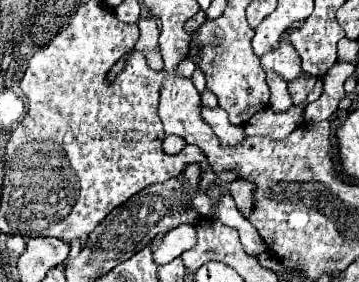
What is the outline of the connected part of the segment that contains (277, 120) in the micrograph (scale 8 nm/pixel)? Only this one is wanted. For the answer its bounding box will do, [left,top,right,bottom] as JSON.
[244,105,304,139]

